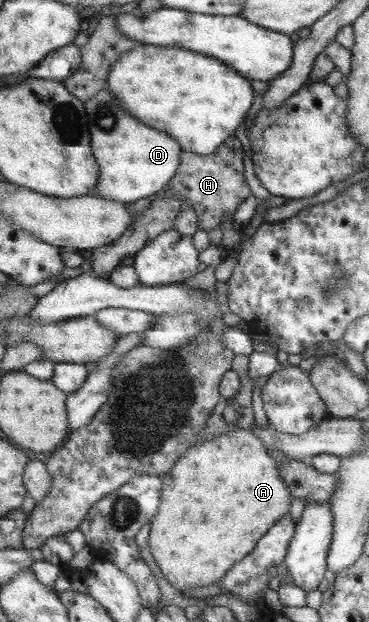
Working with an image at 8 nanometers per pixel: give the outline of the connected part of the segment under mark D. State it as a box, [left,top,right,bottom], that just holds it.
[85,86,181,203]

